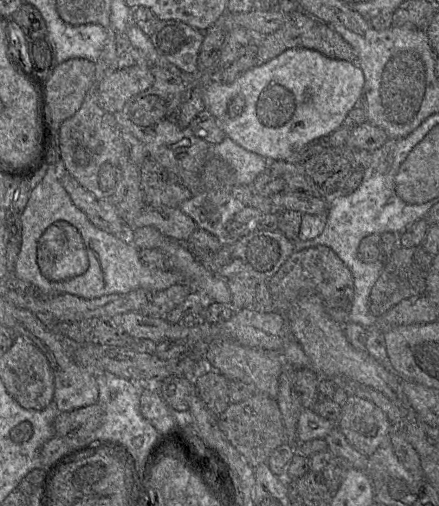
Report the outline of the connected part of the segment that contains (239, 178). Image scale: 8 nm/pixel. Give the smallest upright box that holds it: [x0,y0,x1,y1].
[212,136,270,186]

